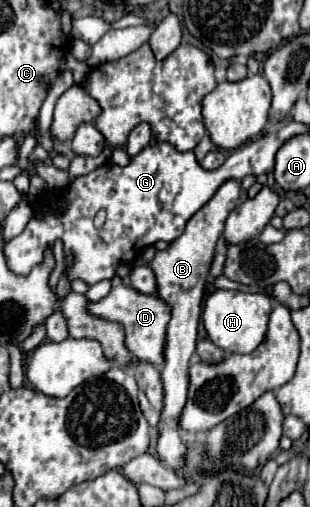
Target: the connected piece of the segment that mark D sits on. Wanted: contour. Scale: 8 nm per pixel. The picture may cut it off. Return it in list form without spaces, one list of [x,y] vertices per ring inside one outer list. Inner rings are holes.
[[[114,277],[110,295],[100,299],[98,303],[90,303],[88,311],[96,317],[122,323],[126,329],[126,347],[140,361],[152,363],[156,367],[164,365],[164,345],[166,345],[166,327],[170,321],[170,309],[166,301],[162,301],[158,295],[144,295],[132,287],[126,287],[120,277]]]

